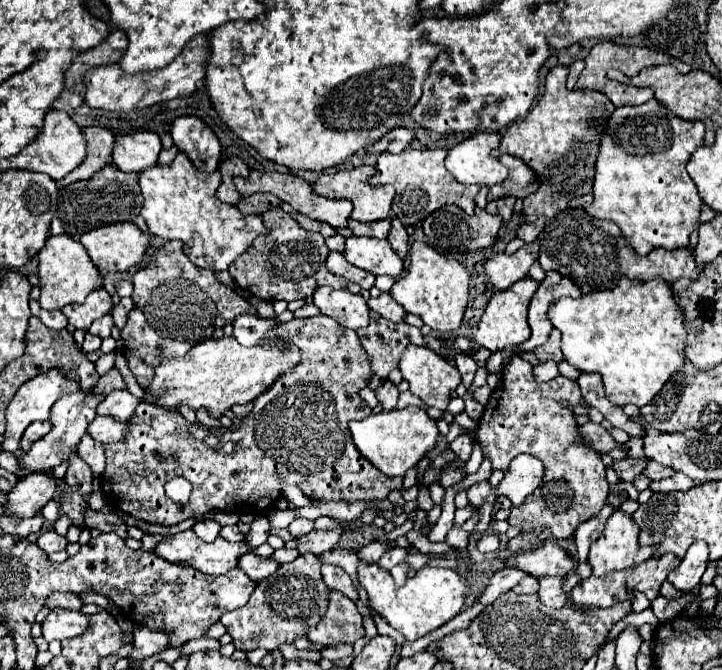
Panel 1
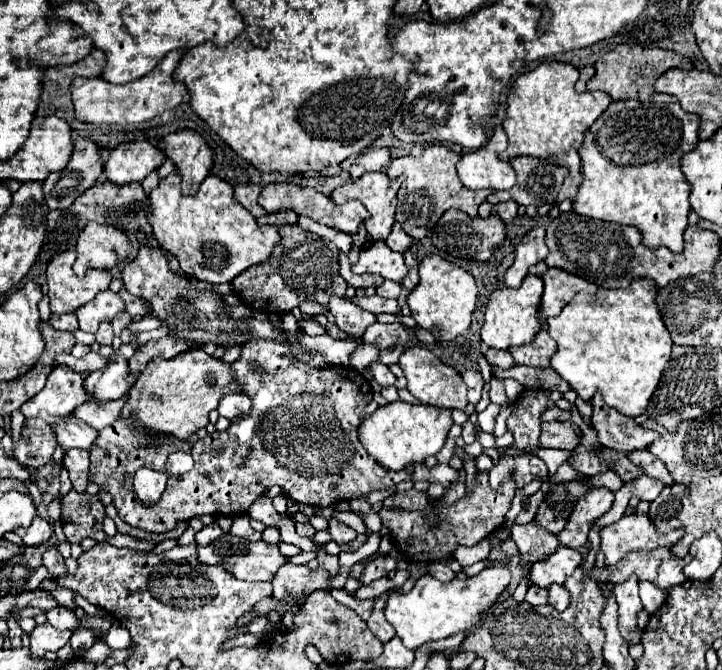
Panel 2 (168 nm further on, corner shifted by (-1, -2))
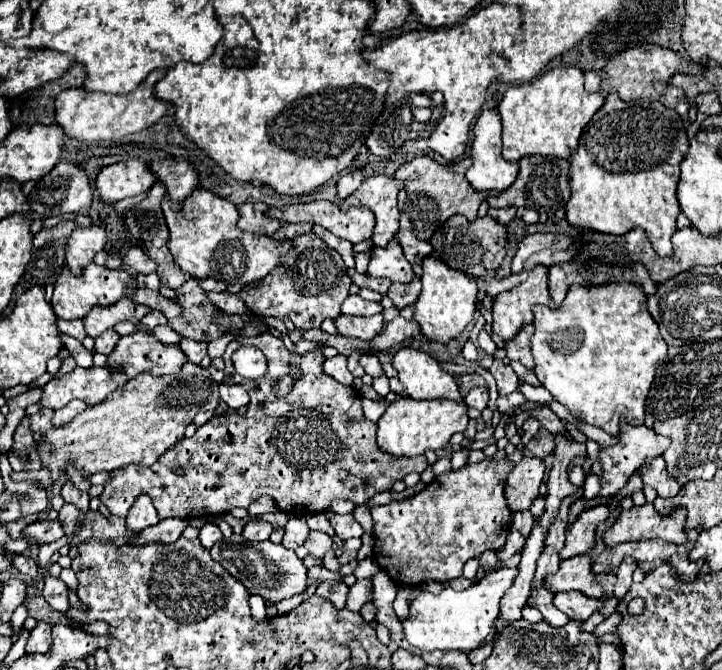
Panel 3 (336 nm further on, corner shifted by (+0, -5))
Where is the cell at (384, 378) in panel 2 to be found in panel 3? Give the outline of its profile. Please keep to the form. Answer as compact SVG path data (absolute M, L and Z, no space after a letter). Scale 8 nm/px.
M365 354L365 356L361 356L361 366L365 368L365 374L369 374L369 376L373 376L373 378L379 378L379 376L385 376L385 372L383 372L383 368L381 368L381 362L379 362L379 358L377 356L371 356L371 354Z

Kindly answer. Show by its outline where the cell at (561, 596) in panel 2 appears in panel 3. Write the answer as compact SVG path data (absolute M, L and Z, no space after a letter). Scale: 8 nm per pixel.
M557 592L555 598L553 598L553 606L561 612L565 612L571 620L587 620L593 612L601 612L605 616L609 616L617 602L615 598L607 598L603 602L599 600L593 600L593 598L587 598L585 594L579 594L579 592Z

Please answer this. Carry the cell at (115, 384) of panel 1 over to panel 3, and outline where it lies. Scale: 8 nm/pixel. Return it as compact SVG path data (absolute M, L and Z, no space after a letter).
M187 338L187 340L181 342L181 350L185 350L185 354L189 356L191 362L199 364L201 356L205 356L205 352L207 352L207 344L197 342L197 340L189 340L189 338Z

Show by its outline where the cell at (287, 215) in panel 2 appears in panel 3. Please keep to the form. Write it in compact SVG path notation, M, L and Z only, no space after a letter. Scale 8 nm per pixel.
M299 222L299 224L281 224L281 228L273 234L275 240L285 240L285 238L293 238L295 234L303 234L303 232L309 232L311 230L311 224L307 222Z

